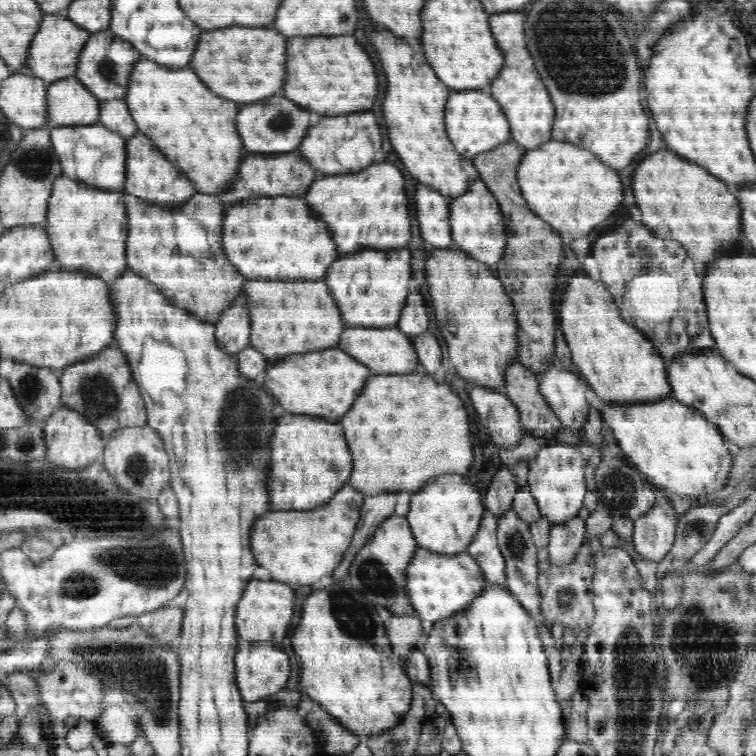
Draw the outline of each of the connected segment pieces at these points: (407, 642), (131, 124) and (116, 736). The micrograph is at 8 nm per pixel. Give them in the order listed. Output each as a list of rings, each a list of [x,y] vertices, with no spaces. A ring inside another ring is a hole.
[[[392,615],[384,624],[392,651],[401,661],[406,660],[410,652],[418,650],[416,644],[422,632],[422,624],[417,616]]]
[[[124,99],[103,101],[98,122],[127,138],[138,132],[138,125],[134,122]]]
[[[120,705],[106,706],[104,716],[96,729],[107,742],[120,742],[127,745],[134,742],[139,730],[134,720]]]

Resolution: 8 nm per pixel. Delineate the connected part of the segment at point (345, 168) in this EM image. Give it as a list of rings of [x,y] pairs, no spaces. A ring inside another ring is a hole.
[[[352,112],[342,116],[326,116],[320,124],[314,124],[304,137],[304,144],[297,149],[308,160],[320,175],[341,175],[358,172],[368,168],[382,148],[382,134],[378,120],[372,112]],[[372,144],[372,146],[370,146]]]

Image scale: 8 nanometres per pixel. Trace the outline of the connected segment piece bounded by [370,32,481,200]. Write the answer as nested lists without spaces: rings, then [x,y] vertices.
[[[380,32],[372,34],[370,42],[374,44],[388,78],[388,92],[382,106],[386,130],[398,158],[404,158],[402,164],[409,177],[440,192],[448,200],[463,196],[481,181],[481,177],[473,161],[456,151],[447,133],[444,112],[453,90],[436,76],[434,66],[418,46],[410,46],[408,42],[398,40],[396,35],[384,36]]]

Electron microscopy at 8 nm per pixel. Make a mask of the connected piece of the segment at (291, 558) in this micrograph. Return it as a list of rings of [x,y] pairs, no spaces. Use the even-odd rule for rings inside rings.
[[[346,484],[334,498],[321,507],[305,511],[268,512],[251,530],[251,547],[259,566],[266,568],[274,580],[292,587],[308,585],[332,574],[344,558],[358,526],[365,496]]]

